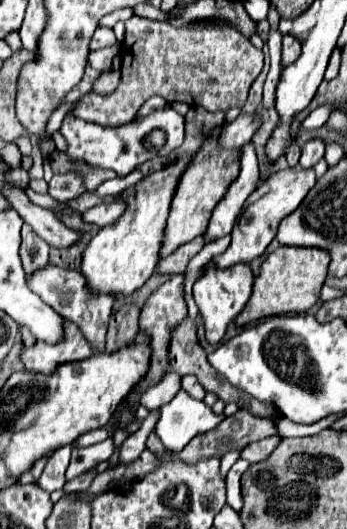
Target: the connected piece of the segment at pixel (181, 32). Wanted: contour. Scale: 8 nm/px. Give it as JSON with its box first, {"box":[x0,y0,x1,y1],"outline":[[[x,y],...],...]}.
{"box":[72,17,264,125],"outline":[[[132,17],[126,21],[126,39],[122,43],[120,55],[122,55],[122,81],[116,87],[116,91],[110,95],[98,95],[98,93],[84,95],[78,101],[76,109],[72,111],[74,115],[100,125],[128,123],[128,119],[132,119],[136,111],[142,107],[142,103],[152,95],[162,95],[168,103],[182,101],[188,105],[200,105],[212,113],[228,111],[232,107],[244,107],[248,99],[248,89],[260,75],[264,65],[262,51],[256,49],[240,31],[236,31],[230,25],[220,27],[208,23],[200,27],[196,23],[186,23],[182,27],[174,27],[168,21],[146,19],[146,17]]]}

